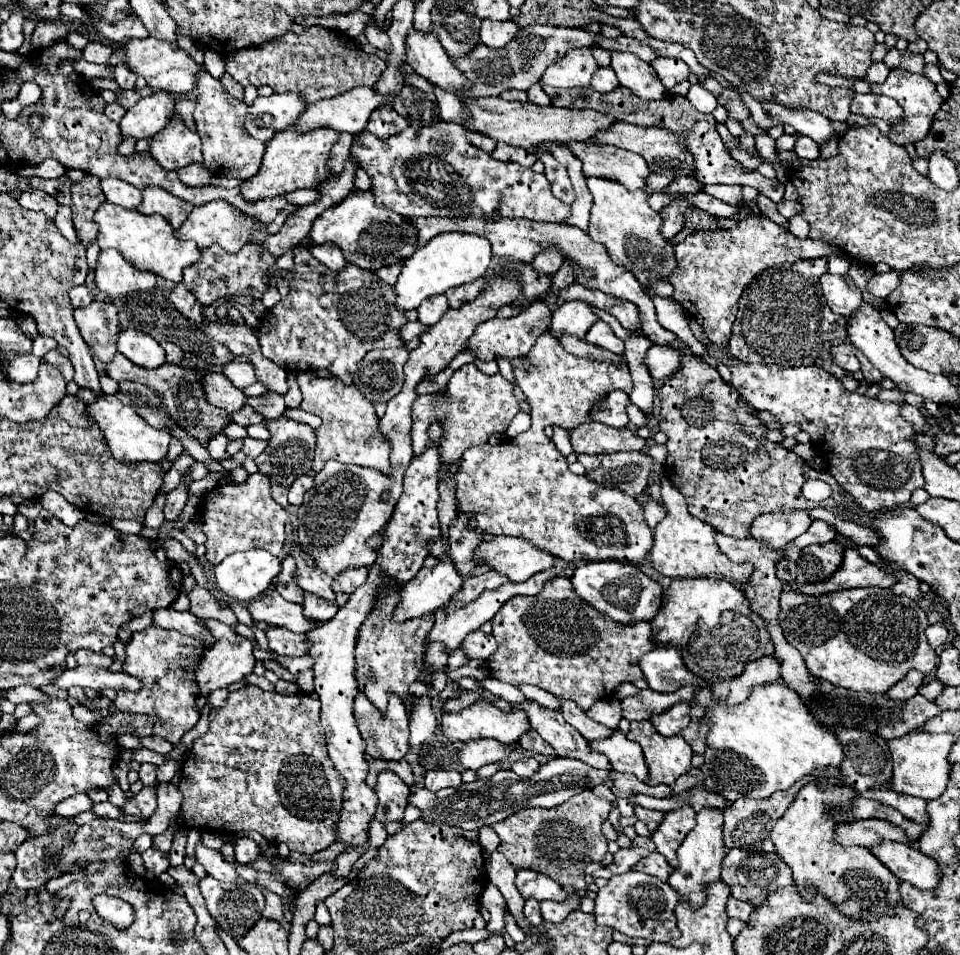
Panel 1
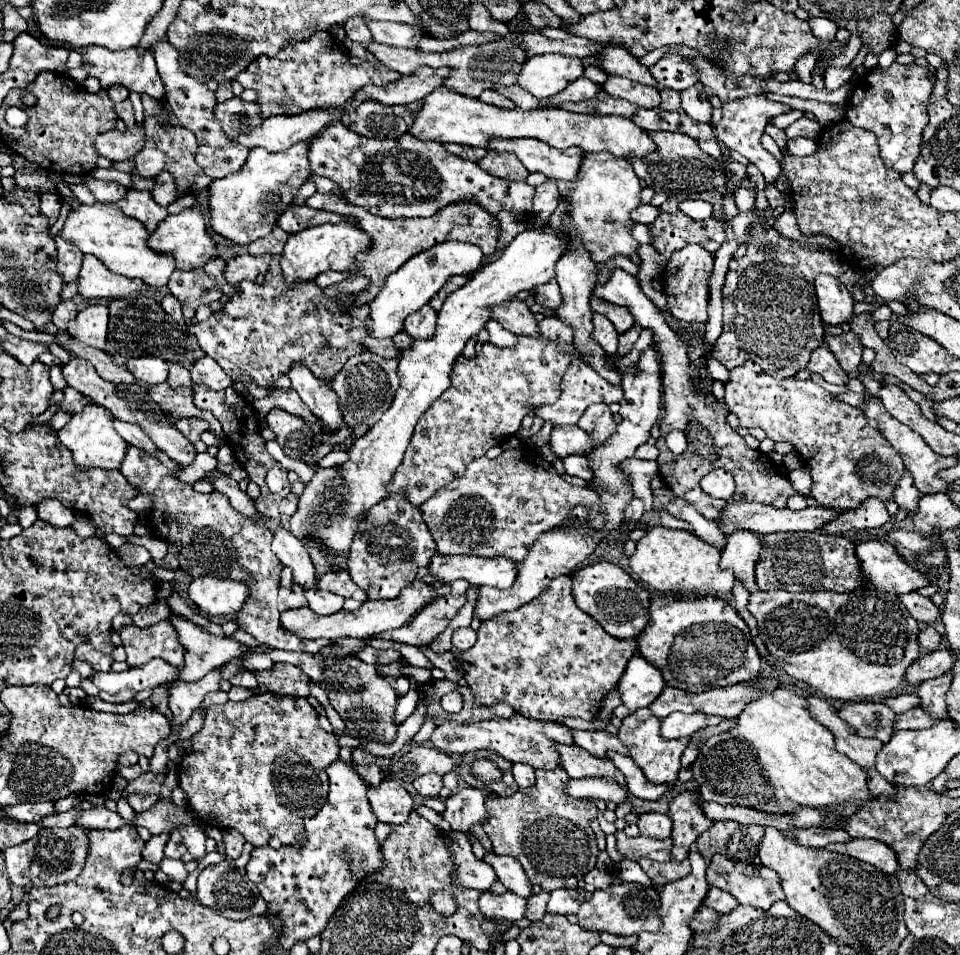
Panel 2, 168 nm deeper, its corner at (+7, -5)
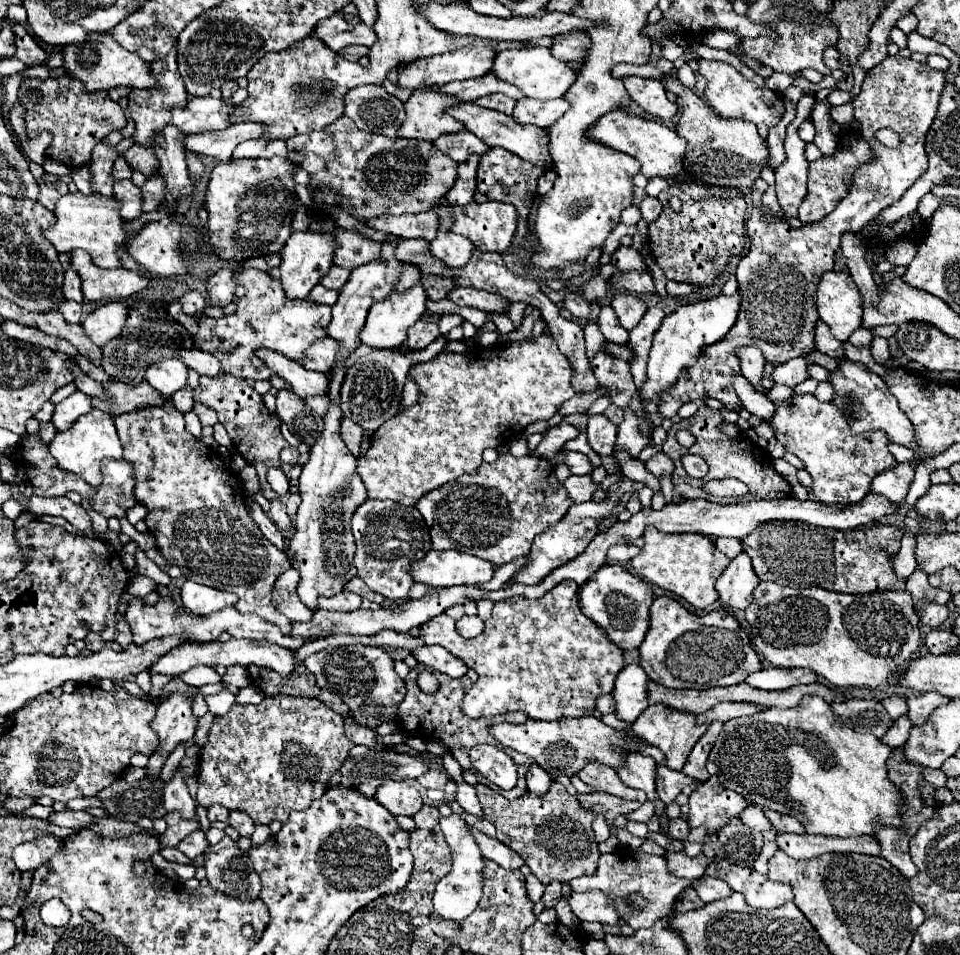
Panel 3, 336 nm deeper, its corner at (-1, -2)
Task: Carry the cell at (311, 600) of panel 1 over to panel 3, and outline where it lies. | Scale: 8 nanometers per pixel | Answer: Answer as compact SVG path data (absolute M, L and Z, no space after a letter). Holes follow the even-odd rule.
M342 591L342 593L332 595L332 597L320 597L318 599L320 607L328 609L328 611L354 611L354 609L360 609L360 601L362 601L362 597L348 593L348 591Z

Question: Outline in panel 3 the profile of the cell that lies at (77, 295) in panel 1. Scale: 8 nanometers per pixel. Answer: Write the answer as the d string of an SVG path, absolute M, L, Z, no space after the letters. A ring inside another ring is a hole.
M64 301L60 307L60 313L64 315L64 319L68 323L80 323L80 315L82 315L82 305L76 301Z

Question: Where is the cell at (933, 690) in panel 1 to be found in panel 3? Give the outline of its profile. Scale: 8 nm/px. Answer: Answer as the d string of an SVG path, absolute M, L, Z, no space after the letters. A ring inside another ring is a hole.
M898 695L888 697L886 701L882 701L882 705L884 705L884 709L892 715L892 717L890 717L892 721L896 721L900 715L906 715L906 711L908 711L906 699L904 699L904 697L898 697Z

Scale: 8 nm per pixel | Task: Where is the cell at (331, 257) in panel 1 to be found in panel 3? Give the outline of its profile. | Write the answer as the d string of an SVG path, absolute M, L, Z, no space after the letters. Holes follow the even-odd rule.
M332 265L332 267L330 267L330 271L322 277L322 281L320 281L320 283L322 283L326 289L340 291L340 289L342 289L342 285L348 281L348 277L350 277L350 271L346 271L346 269L342 269L342 267Z

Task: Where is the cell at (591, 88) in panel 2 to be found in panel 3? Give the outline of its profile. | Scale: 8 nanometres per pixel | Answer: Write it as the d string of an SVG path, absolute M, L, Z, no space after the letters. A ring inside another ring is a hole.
M564 97L550 99L550 101L538 101L538 99L520 99L514 107L512 117L520 125L534 125L540 129L548 129L552 123L556 123L568 109L568 101Z

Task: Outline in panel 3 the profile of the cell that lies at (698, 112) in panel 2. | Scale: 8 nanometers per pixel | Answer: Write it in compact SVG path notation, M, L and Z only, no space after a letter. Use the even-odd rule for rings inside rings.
M686 63L678 69L678 79L680 79L680 83L684 87L694 87L694 83L696 83L696 75L694 75L694 71Z

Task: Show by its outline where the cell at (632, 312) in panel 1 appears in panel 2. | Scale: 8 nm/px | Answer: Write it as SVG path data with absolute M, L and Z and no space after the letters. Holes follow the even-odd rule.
M596 296L590 298L590 306L592 306L592 312L604 314L614 324L614 328L616 328L618 334L626 332L634 324L634 318L630 316L628 308L624 308L624 306L614 306L614 304L604 302L604 300L596 298Z

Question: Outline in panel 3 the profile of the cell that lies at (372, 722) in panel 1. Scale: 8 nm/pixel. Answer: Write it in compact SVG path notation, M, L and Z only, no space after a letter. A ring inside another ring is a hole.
M344 645L326 647L308 659L304 667L316 677L318 687L336 693L348 707L360 725L374 729L378 723L390 721L398 713L398 705L406 697L404 679L394 671L392 657L374 645Z

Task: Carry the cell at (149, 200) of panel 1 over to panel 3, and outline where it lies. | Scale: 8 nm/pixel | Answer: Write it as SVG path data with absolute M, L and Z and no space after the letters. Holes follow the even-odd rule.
M116 181L114 197L122 203L122 219L136 219L142 215L142 193L132 181Z

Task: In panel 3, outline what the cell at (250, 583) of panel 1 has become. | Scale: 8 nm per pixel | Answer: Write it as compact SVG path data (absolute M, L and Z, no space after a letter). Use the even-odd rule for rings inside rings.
M186 581L182 585L180 599L182 599L182 605L194 615L208 615L212 611L220 611L220 609L234 605L238 601L236 593L218 591L214 587L198 585L194 581Z

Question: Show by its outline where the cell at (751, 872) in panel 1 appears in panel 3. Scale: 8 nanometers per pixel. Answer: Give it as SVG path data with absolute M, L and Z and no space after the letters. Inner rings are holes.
M714 859L706 867L706 875L724 879L730 889L742 893L744 901L756 909L776 909L794 899L790 885L770 881L766 875L760 875L754 869L732 865L722 859Z

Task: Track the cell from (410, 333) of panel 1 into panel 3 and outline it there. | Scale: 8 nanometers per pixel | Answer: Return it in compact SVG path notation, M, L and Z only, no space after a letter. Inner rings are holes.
M326 337L326 339L310 345L310 349L306 349L306 357L302 357L300 365L304 365L306 369L326 373L334 365L334 359L336 359L338 351L340 351L340 343Z

